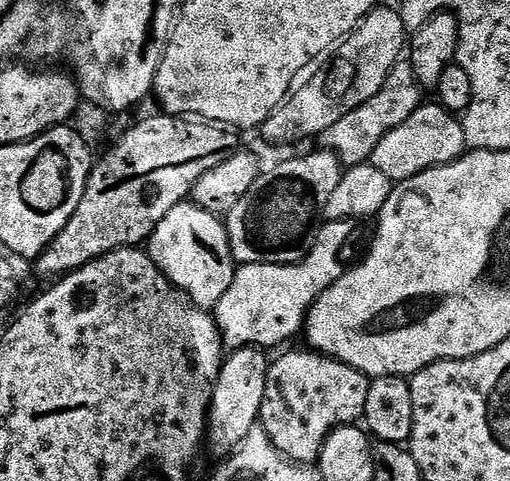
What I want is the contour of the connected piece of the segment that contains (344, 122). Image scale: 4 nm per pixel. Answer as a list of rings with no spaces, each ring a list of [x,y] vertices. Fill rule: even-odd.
[[[408,61],[398,62],[388,73],[388,81],[384,81],[376,97],[352,109],[352,113],[344,113],[344,117],[340,117],[336,125],[332,125],[320,136],[321,142],[326,142],[323,143],[325,150],[333,151],[347,168],[370,163],[373,160],[376,145],[380,145],[380,141],[384,141],[384,137],[392,133],[396,125],[404,125],[404,121],[408,121],[408,117],[412,117],[412,113],[416,113],[416,109],[423,106],[422,95],[424,91],[418,86],[412,65]]]

